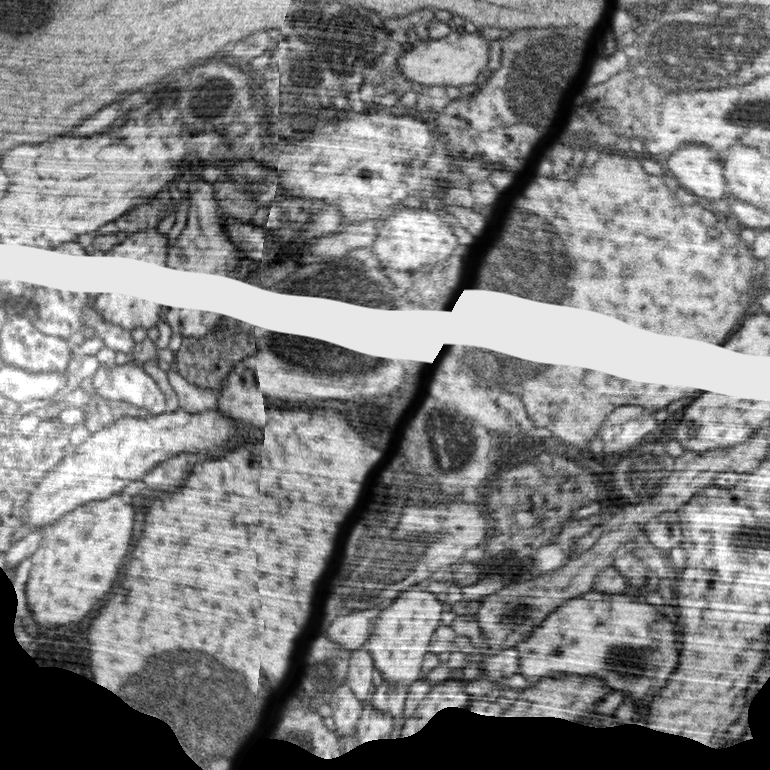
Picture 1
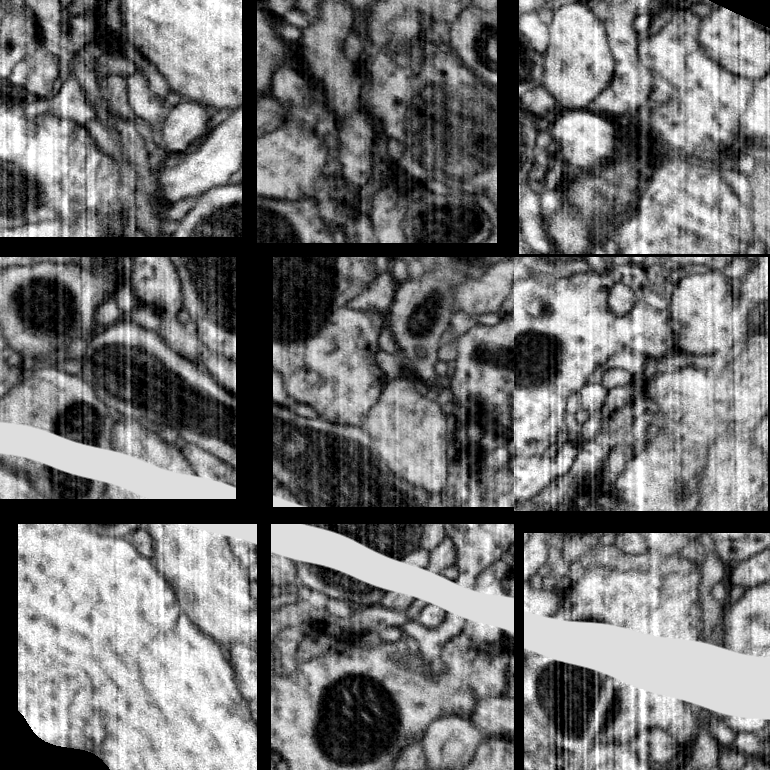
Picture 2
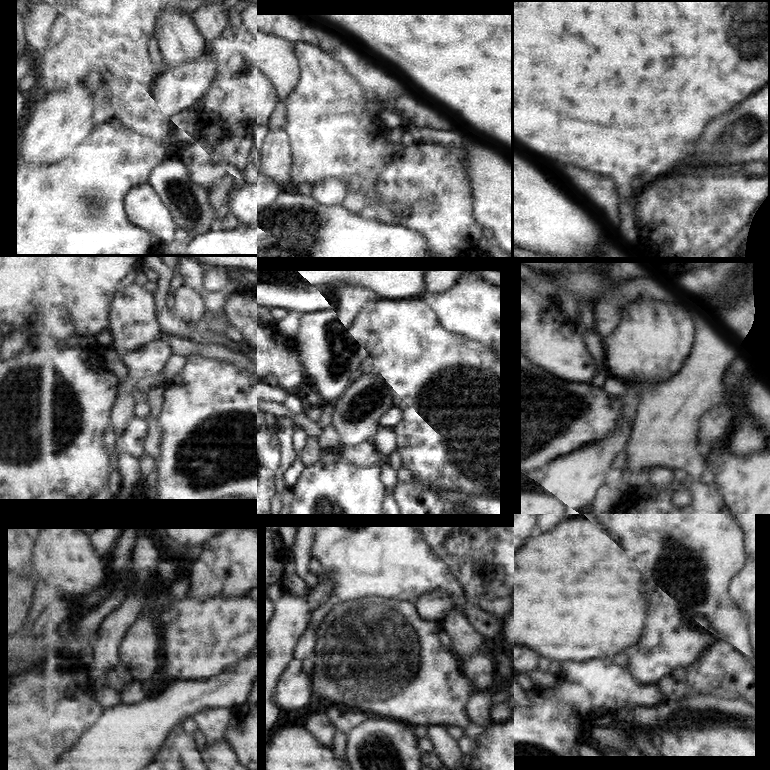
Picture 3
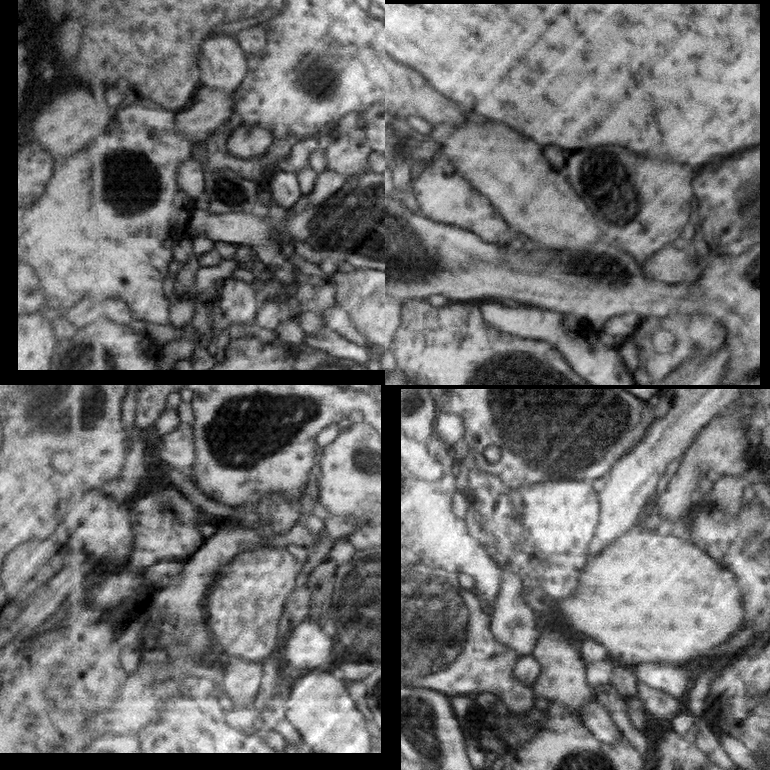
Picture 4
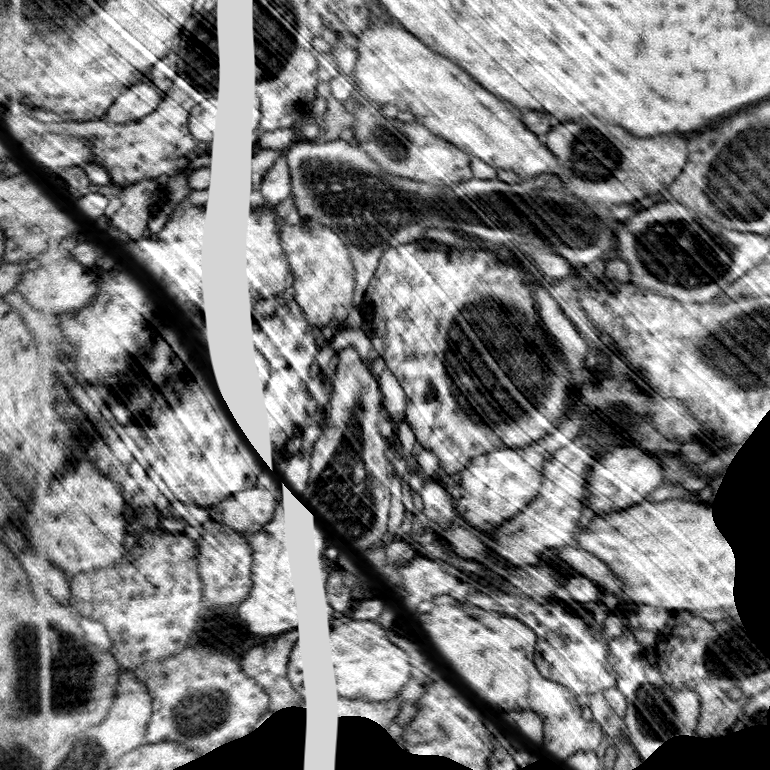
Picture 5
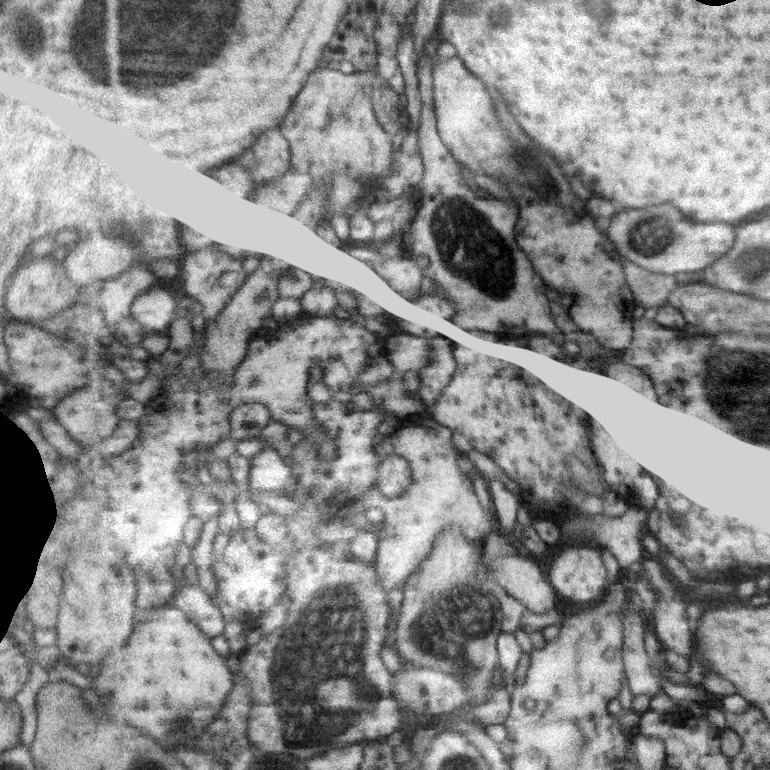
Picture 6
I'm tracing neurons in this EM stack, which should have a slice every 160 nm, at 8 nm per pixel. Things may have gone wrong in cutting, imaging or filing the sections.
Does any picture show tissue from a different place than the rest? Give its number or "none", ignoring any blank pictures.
1

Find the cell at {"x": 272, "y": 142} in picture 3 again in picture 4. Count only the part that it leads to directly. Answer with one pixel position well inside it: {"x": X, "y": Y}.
{"x": 350, "y": 156}

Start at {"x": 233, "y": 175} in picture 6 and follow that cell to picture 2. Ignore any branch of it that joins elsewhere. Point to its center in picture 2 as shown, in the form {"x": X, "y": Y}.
{"x": 448, "y": 742}

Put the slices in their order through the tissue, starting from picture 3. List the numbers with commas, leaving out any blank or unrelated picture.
3, 4, 2, 5, 6

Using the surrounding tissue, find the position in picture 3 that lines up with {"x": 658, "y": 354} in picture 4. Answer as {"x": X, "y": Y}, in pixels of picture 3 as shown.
{"x": 629, "y": 344}

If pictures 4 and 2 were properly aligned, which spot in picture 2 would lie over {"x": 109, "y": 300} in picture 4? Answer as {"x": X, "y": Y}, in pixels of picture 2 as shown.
{"x": 643, "y": 560}

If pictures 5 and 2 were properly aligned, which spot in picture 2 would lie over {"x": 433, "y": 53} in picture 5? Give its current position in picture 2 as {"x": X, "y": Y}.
{"x": 207, "y": 631}

